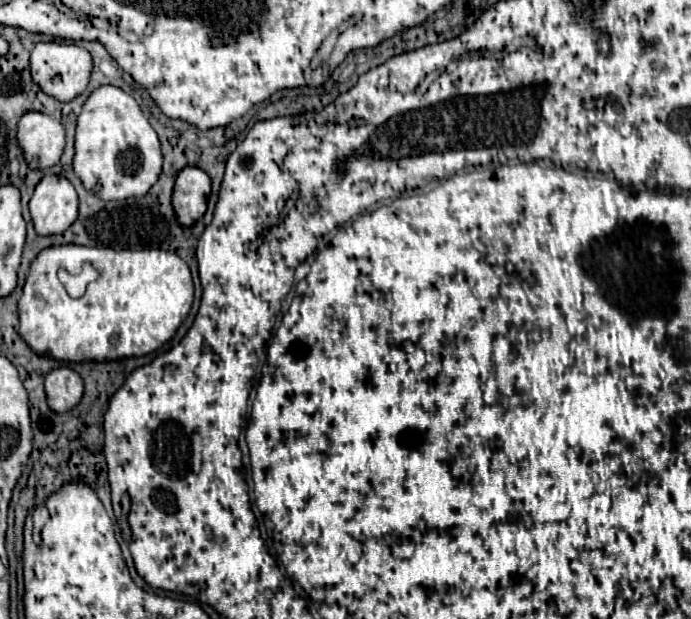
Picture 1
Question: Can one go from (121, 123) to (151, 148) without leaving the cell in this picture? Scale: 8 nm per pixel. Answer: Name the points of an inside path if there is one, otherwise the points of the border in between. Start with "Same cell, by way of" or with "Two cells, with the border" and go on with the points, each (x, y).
Same cell, by way of (129, 122)

